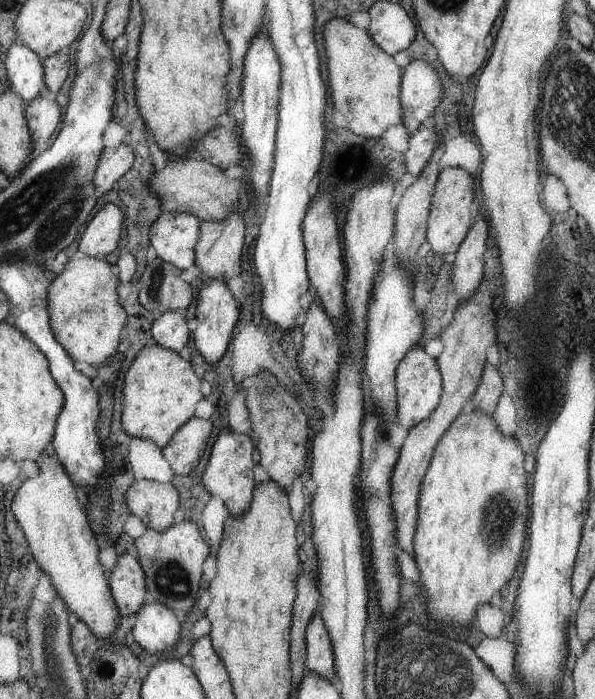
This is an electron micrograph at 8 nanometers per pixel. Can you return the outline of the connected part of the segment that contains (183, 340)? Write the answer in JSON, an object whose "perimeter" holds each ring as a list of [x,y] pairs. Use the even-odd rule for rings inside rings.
{"perimeter":[[[180,311],[162,313],[162,316],[152,323],[150,332],[158,345],[176,352],[186,351],[186,344],[192,336],[186,317]]]}

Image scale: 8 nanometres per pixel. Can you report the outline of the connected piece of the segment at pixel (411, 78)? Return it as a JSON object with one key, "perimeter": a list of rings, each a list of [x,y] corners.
{"perimeter":[[[412,60],[406,67],[404,78],[402,79],[402,104],[404,105],[404,122],[402,125],[406,128],[408,136],[420,131],[424,120],[432,118],[436,108],[439,108],[444,88],[440,84],[438,72],[434,70],[432,64],[426,64],[426,60]]]}

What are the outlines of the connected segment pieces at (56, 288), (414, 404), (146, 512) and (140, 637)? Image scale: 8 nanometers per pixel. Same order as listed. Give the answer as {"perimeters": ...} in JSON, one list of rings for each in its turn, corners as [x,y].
{"perimeters":[[[[74,256],[65,264],[61,274],[58,274],[49,287],[49,313],[52,317],[54,336],[65,347],[74,360],[90,364],[98,368],[106,362],[120,344],[120,330],[126,322],[127,312],[120,306],[118,295],[118,278],[112,274],[112,268],[106,264],[105,258],[78,258]]],[[[414,347],[401,360],[397,370],[398,389],[398,424],[406,430],[410,430],[429,419],[430,415],[440,406],[441,396],[444,394],[444,381],[441,377],[440,366],[436,366],[436,360],[428,356],[422,347]]],[[[136,480],[126,492],[128,513],[138,516],[147,528],[166,532],[174,522],[174,512],[178,510],[178,492],[170,483],[151,480]]],[[[147,600],[130,621],[129,631],[134,640],[150,656],[171,652],[180,634],[180,622],[166,605]]]]}

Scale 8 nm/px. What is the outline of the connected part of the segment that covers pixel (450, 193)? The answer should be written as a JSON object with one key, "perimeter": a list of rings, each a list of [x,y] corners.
{"perimeter":[[[443,168],[437,176],[435,191],[431,200],[429,218],[427,220],[426,238],[431,249],[437,254],[455,252],[464,242],[470,228],[468,208],[474,198],[474,180],[462,168]]]}

